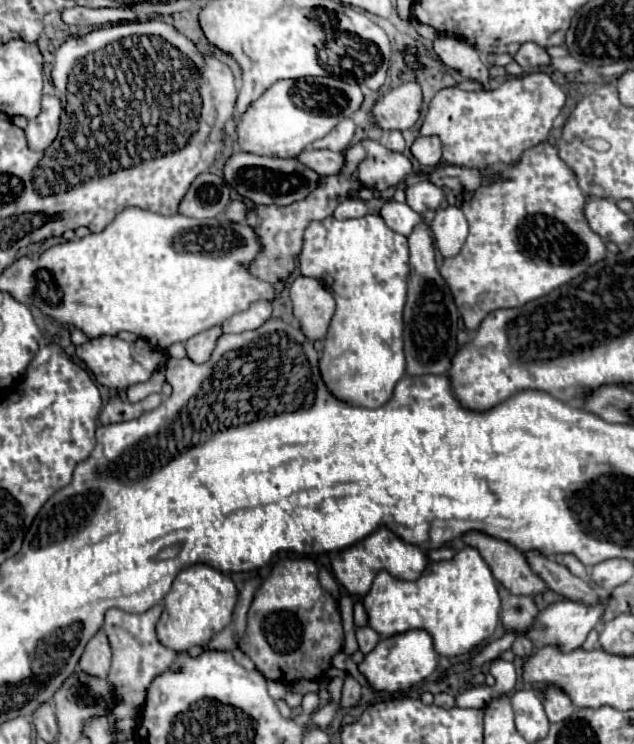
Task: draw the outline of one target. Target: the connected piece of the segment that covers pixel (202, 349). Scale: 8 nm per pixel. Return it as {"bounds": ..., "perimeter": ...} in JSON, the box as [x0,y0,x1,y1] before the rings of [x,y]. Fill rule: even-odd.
{"bounds":[185,326,221,362],"perimeter":[[[213,326],[205,332],[199,332],[195,334],[191,340],[185,342],[185,348],[187,348],[187,356],[191,356],[191,360],[195,362],[203,362],[211,356],[213,348],[215,348],[215,340],[221,336],[221,326]]]}

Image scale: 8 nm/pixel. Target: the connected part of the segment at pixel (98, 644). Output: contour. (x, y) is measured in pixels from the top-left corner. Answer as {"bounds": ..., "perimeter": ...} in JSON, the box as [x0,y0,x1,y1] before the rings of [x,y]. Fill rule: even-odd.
{"bounds":[79,630,111,678],"perimeter":[[[99,630],[87,644],[81,662],[79,662],[79,670],[87,672],[91,676],[103,676],[107,678],[109,674],[109,666],[111,666],[111,646],[109,640],[105,636],[103,630]]]}

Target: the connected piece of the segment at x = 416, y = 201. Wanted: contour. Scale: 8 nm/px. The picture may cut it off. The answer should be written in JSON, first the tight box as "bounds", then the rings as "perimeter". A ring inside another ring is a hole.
{"bounds":[405,180,447,212],"perimeter":[[[429,180],[417,182],[413,186],[409,186],[405,190],[407,194],[407,204],[415,210],[415,212],[427,212],[427,210],[437,210],[441,206],[441,202],[447,196],[447,188],[445,186],[437,186]]]}

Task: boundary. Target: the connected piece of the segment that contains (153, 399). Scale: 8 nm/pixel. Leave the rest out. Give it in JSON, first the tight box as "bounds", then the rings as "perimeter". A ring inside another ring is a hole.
{"bounds":[99,394,163,424],"perimeter":[[[115,394],[107,402],[107,406],[101,410],[99,422],[101,424],[113,424],[113,422],[125,422],[125,420],[131,420],[131,418],[139,418],[143,412],[149,412],[149,410],[157,408],[161,404],[161,400],[163,400],[161,394],[151,394],[145,400],[135,402],[131,406],[131,402],[127,402],[123,398],[123,394]]]}

